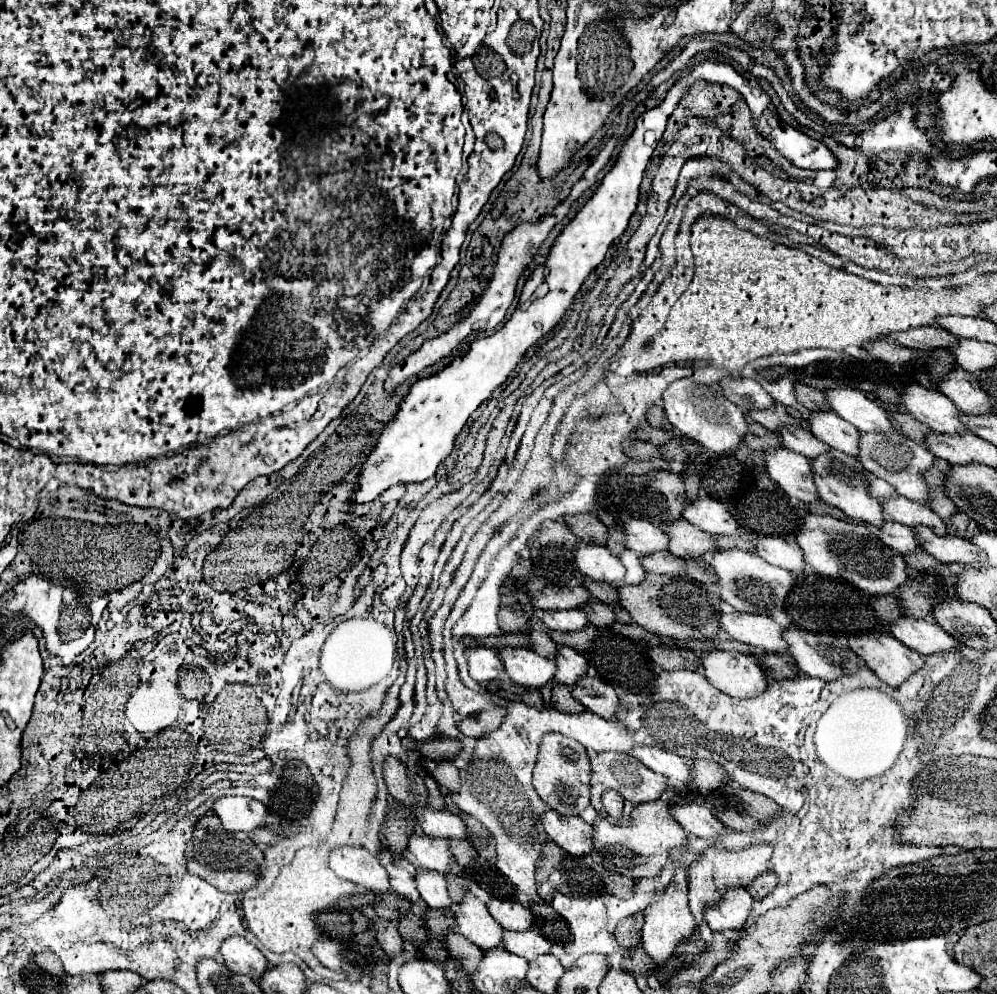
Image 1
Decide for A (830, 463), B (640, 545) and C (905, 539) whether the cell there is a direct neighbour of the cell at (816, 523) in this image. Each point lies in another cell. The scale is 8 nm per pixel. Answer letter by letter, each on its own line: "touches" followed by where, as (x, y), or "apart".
A: touches (866, 524)
B: apart
C: touches (887, 544)

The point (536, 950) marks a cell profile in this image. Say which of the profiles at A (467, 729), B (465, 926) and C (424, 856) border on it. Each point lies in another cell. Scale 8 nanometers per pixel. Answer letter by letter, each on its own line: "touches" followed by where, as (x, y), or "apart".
A: apart
B: touches (503, 938)
C: apart

